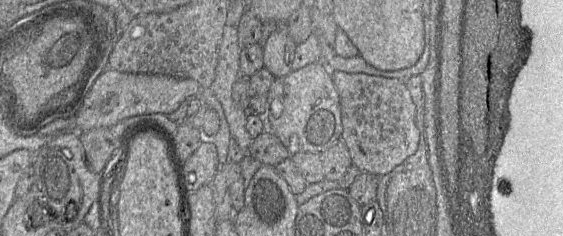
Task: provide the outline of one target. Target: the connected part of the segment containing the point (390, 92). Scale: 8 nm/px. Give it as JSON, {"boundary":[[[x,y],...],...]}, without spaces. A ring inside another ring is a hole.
{"boundary":[[[332,71],[331,76],[341,107],[341,140],[359,172],[380,177],[416,151],[416,108],[404,81],[342,71]]]}

